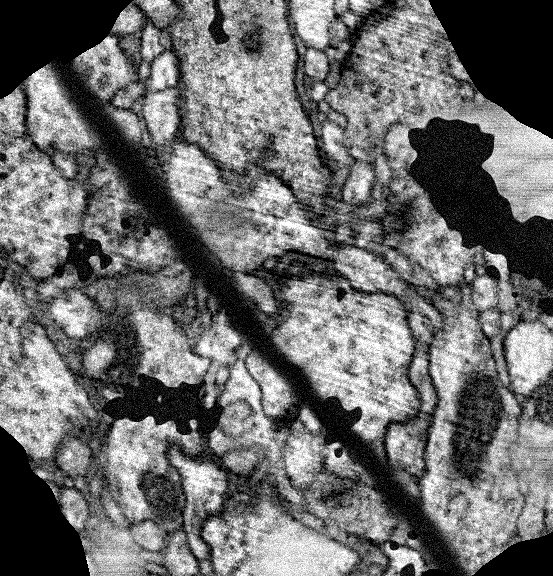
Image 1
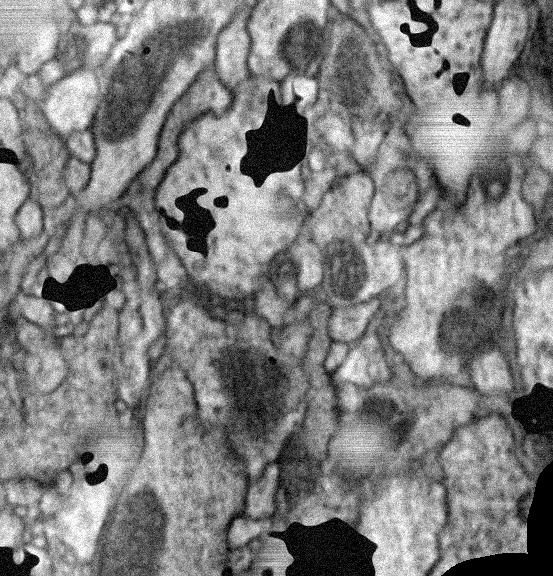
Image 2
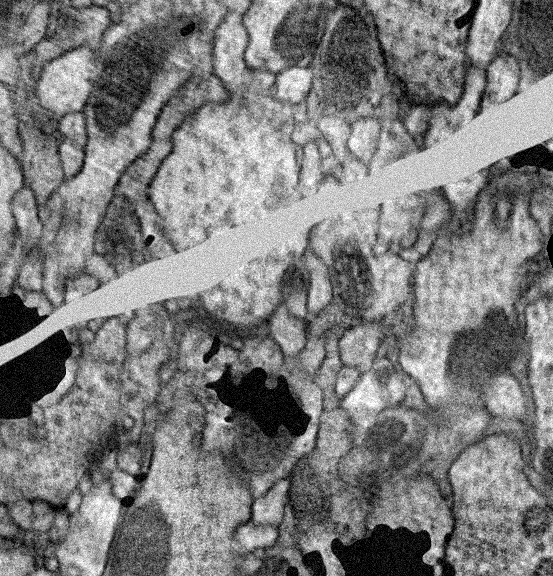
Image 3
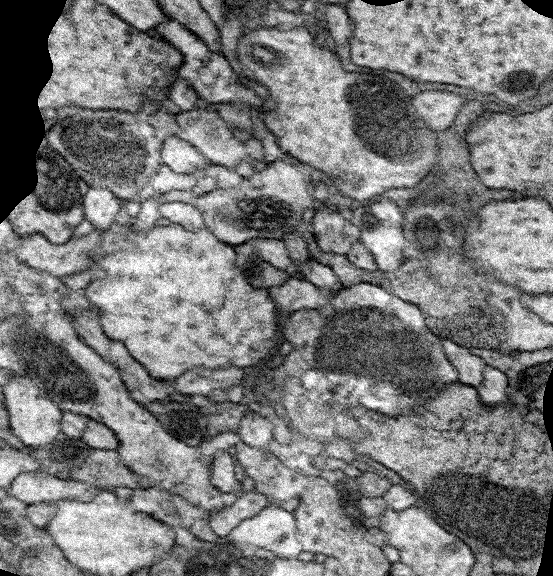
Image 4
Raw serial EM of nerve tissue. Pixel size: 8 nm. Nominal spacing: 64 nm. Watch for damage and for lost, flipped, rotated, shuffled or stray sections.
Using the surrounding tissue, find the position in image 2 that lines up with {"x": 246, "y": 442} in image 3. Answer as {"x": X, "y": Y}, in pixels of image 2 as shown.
{"x": 237, "y": 423}

